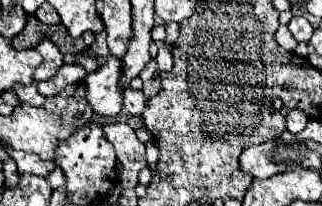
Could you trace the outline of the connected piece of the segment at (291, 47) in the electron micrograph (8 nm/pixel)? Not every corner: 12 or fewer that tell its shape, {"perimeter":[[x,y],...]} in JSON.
{"perimeter":[[280,25],[276,41],[286,51],[296,51],[298,41],[294,41],[290,29]]}

